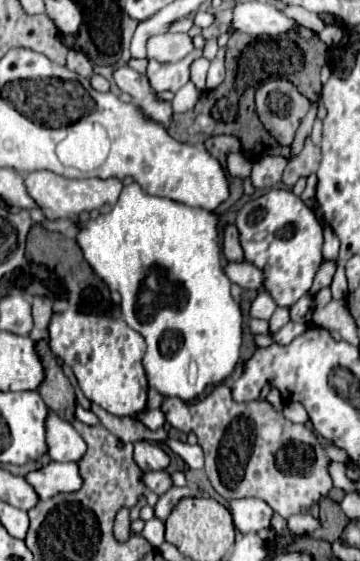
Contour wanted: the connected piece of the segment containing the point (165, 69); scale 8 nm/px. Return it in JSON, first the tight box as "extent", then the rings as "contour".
{"extent":[148,37,204,93],"contour":[[[194,37],[194,45],[196,45],[196,49],[182,61],[176,61],[176,63],[150,61],[148,79],[156,93],[160,93],[160,91],[176,93],[182,85],[186,85],[190,81],[190,63],[202,55],[204,37]]]}

